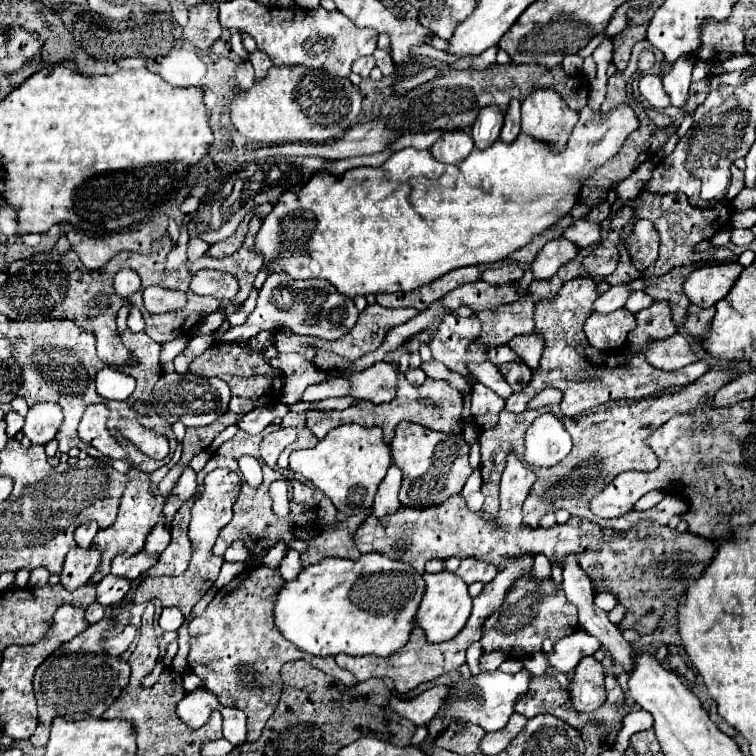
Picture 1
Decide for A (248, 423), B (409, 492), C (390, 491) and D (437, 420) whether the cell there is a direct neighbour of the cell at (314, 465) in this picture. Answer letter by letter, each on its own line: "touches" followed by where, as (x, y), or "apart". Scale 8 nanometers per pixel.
A: apart
B: touches (390, 454)
C: touches (378, 486)
D: touches (360, 425)

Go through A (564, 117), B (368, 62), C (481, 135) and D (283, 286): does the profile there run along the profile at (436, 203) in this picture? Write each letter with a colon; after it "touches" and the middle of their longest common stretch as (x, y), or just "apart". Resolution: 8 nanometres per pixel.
A: touches (551, 145)
B: apart
C: touches (486, 147)
D: touches (314, 277)

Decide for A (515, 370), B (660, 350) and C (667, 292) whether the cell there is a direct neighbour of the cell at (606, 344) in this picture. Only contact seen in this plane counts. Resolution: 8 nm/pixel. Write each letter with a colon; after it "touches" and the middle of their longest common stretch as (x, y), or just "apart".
A: apart
B: apart
C: apart

